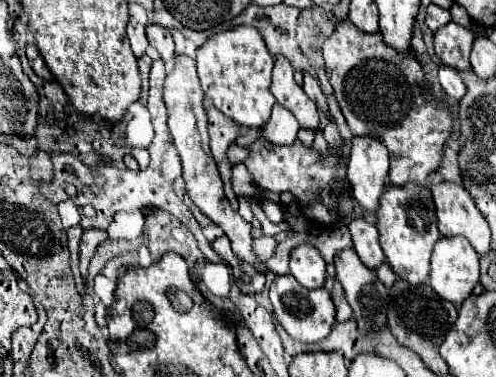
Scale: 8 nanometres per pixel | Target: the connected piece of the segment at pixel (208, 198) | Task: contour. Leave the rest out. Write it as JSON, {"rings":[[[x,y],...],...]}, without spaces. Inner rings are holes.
{"rings":[[[176,55],[174,59],[174,71],[166,75],[164,81],[164,103],[168,109],[168,127],[174,139],[174,145],[182,157],[182,169],[184,169],[184,181],[186,181],[186,191],[190,199],[202,209],[204,215],[208,215],[214,223],[218,223],[228,239],[232,241],[232,251],[240,259],[248,259],[252,265],[258,267],[258,271],[266,273],[264,263],[252,253],[252,235],[250,229],[252,225],[242,219],[238,211],[232,209],[224,195],[222,179],[218,173],[218,167],[214,163],[214,157],[208,147],[208,131],[206,131],[206,107],[204,107],[204,91],[198,81],[196,73],[196,61],[188,55]]]}

